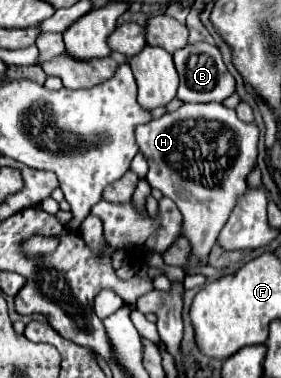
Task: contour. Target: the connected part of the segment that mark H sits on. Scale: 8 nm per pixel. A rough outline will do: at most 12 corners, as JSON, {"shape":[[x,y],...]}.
{"shape":[[222,103],[140,125],[202,265],[256,167],[258,127]]}

